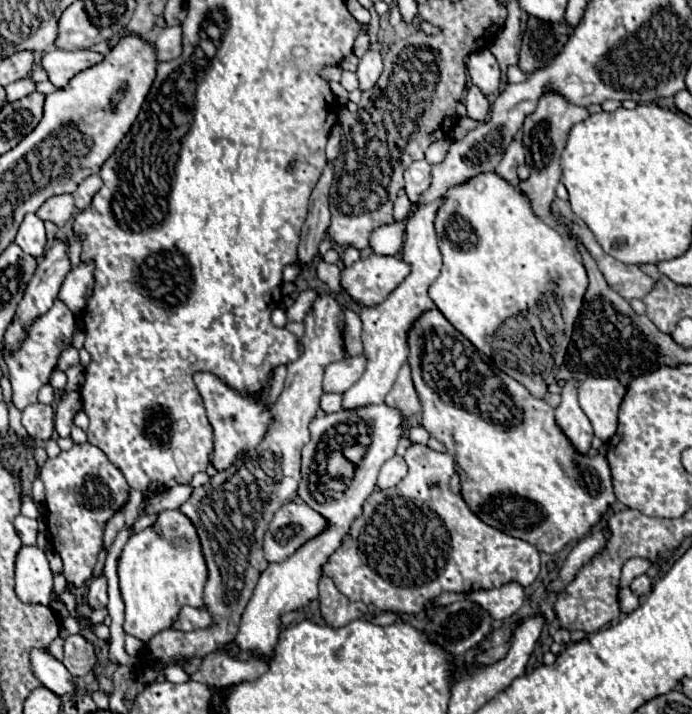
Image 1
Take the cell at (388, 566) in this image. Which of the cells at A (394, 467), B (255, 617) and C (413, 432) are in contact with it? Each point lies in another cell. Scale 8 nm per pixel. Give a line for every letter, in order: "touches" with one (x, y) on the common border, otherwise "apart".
A: touches (401, 480)
B: touches (348, 533)
C: touches (419, 442)

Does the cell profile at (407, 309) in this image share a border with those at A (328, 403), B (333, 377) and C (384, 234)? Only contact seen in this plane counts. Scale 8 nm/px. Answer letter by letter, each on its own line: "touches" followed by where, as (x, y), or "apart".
A: touches (342, 400)
B: touches (362, 373)
C: touches (403, 238)

